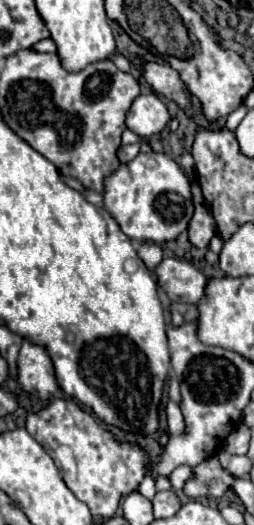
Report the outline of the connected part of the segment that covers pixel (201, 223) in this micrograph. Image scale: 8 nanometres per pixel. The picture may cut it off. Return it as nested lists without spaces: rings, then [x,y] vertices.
[[[192,182],[192,198],[194,198],[194,216],[188,224],[188,240],[196,248],[208,248],[210,238],[216,234],[212,214],[202,200],[202,192],[198,182]]]

